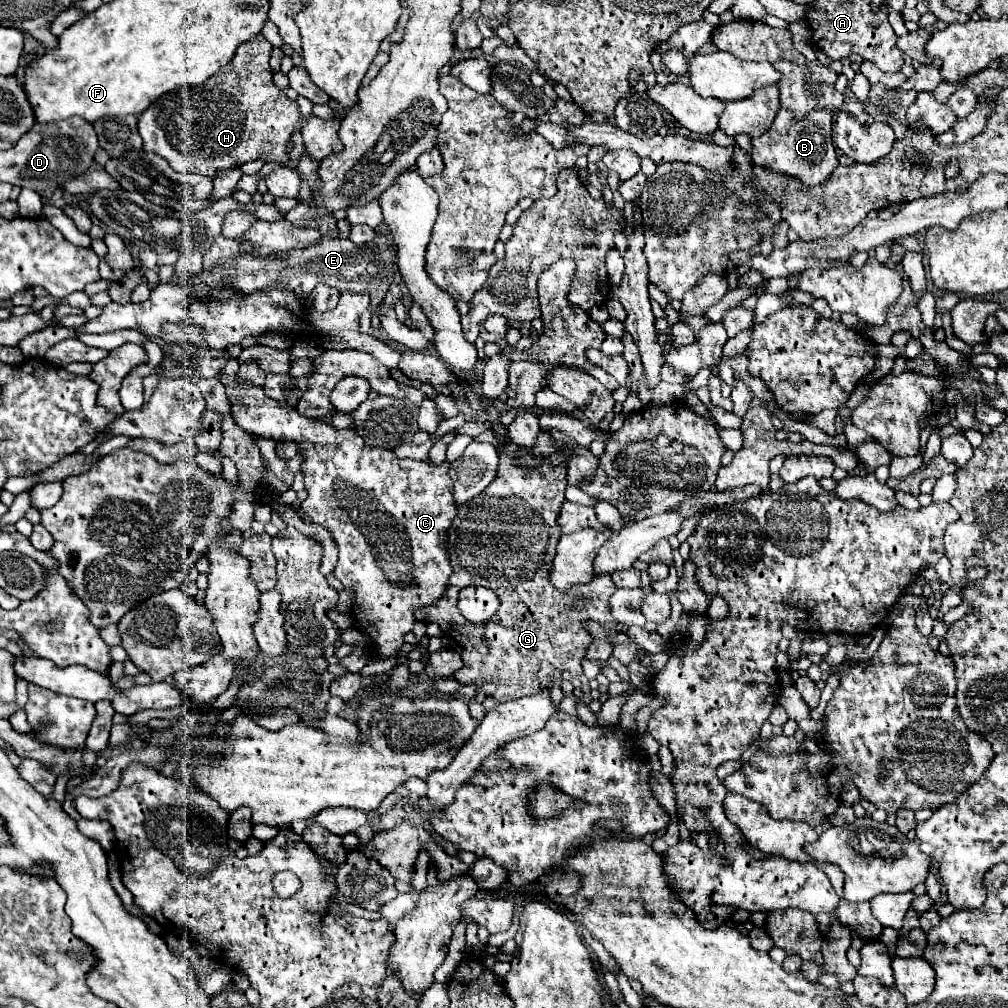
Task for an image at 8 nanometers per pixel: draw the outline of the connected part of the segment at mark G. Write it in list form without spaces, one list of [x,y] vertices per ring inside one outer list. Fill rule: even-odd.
[[[548,432],[538,434],[536,446],[522,448],[512,442],[512,450],[528,450],[532,458],[544,458],[544,462],[536,470],[528,470],[528,466],[514,464],[516,454],[500,454],[492,484],[472,498],[472,502],[458,506],[456,520],[448,530],[448,552],[454,574],[442,600],[420,607],[414,613],[417,621],[438,624],[444,636],[464,648],[464,668],[458,670],[454,678],[460,684],[484,690],[486,698],[494,698],[498,704],[536,694],[540,690],[538,670],[542,662],[550,662],[558,670],[582,670],[582,656],[592,644],[592,634],[584,628],[586,620],[596,620],[610,630],[616,626],[608,604],[616,592],[616,584],[610,576],[594,578],[566,592],[556,590],[548,578],[554,548],[562,534],[556,520],[566,500],[564,470],[568,470],[566,462],[572,450],[568,450],[568,446],[556,446],[556,442],[548,438]],[[464,586],[486,586],[500,596],[496,622],[472,624],[456,614],[460,611],[456,598]],[[576,594],[588,598],[584,610],[572,610],[572,598],[576,598]]]

